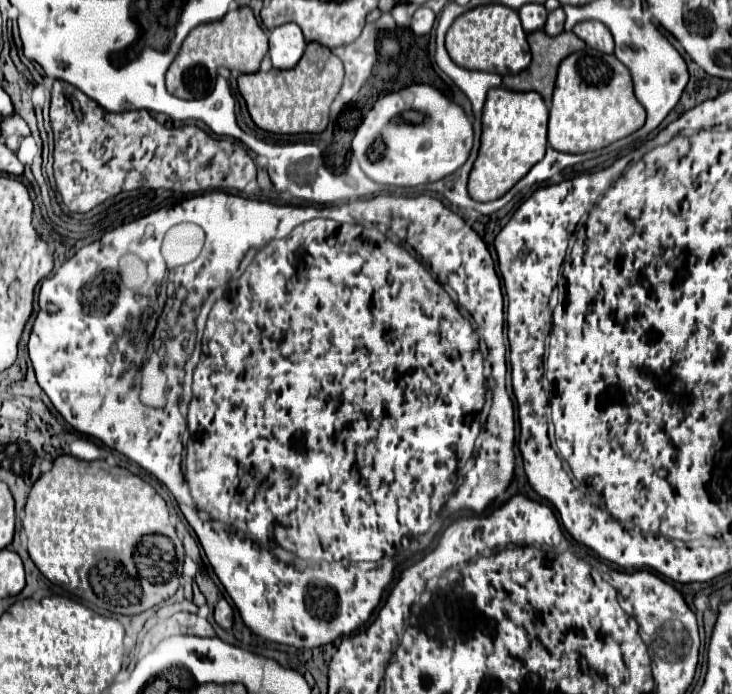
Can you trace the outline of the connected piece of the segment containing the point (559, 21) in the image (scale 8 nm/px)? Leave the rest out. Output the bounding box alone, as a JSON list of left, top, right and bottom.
[544,7,566,35]

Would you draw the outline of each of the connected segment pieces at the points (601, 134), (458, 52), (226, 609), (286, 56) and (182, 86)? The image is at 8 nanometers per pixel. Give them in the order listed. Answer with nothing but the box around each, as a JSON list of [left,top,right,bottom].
[[548,49,646,153],[446,5,530,75],[214,599,232,629],[270,23,306,69],[166,7,268,99]]

